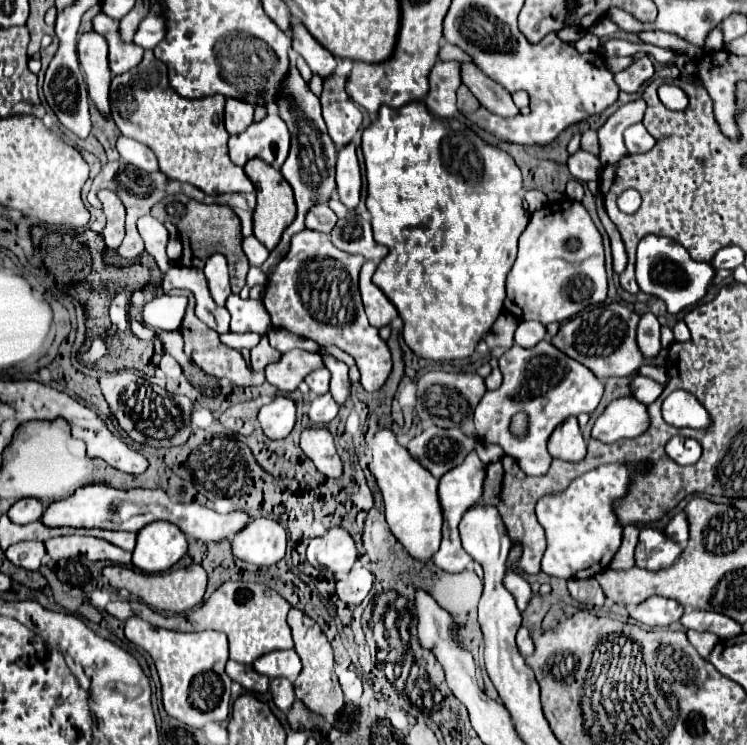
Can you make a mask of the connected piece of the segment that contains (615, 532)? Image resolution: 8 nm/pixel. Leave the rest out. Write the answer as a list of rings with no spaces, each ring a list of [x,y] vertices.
[[[649,463],[638,465],[612,464],[597,467],[580,475],[570,487],[558,495],[542,497],[536,507],[538,523],[546,531],[546,553],[542,557],[542,571],[550,577],[586,579],[604,571],[620,549],[622,527],[616,523],[612,501],[628,491],[633,473],[648,468]]]

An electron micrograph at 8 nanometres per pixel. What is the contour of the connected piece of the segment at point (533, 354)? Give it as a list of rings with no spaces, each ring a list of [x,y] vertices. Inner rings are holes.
[[[542,341],[530,349],[524,349],[520,345],[514,345],[512,349],[508,349],[502,357],[500,357],[500,371],[504,375],[504,381],[500,385],[500,389],[496,391],[488,391],[482,401],[478,403],[476,411],[474,411],[474,425],[476,425],[476,435],[484,441],[490,443],[498,443],[506,455],[512,455],[518,461],[520,468],[530,476],[544,476],[550,469],[550,453],[546,451],[546,441],[550,437],[550,433],[570,415],[578,417],[580,413],[592,413],[598,403],[600,397],[604,393],[604,385],[600,383],[600,379],[582,363],[574,361],[572,357],[564,355],[562,351],[558,351],[550,341]],[[518,411],[524,411],[530,417],[530,433],[526,439],[516,439],[510,435],[508,431],[508,423],[510,417],[516,415]]]

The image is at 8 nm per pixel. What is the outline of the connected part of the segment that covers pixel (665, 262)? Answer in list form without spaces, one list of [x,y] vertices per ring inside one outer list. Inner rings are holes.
[[[646,235],[642,239],[642,243],[638,245],[636,281],[644,293],[662,299],[666,303],[668,313],[672,313],[672,315],[676,315],[682,309],[696,305],[700,299],[704,299],[714,275],[716,275],[716,271],[710,263],[694,263],[690,259],[690,255],[686,253],[686,249],[670,237]]]

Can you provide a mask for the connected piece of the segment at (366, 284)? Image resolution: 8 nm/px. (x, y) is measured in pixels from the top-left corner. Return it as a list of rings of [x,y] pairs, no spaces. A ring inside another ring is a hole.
[[[366,261],[360,271],[360,295],[364,301],[364,309],[368,315],[368,321],[372,327],[380,329],[388,325],[398,313],[396,307],[388,301],[388,297],[372,283],[372,273],[376,265],[372,261]]]

